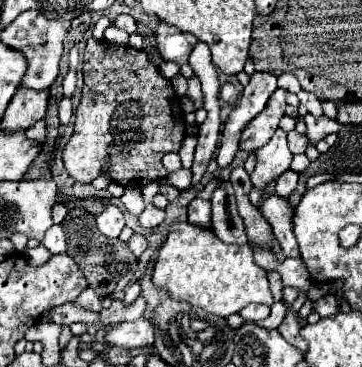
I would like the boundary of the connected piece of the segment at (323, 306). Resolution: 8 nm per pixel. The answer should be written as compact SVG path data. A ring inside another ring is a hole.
M334 294L326 296L326 298L320 298L314 302L314 310L326 318L326 316L336 316L340 312L340 306L338 306L338 298Z

